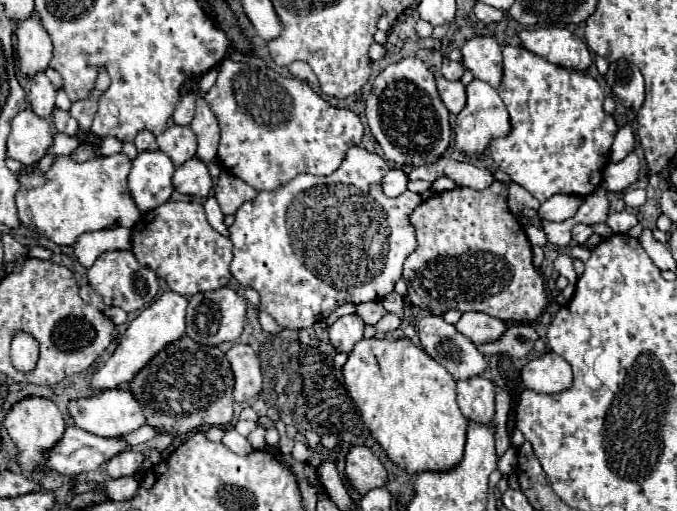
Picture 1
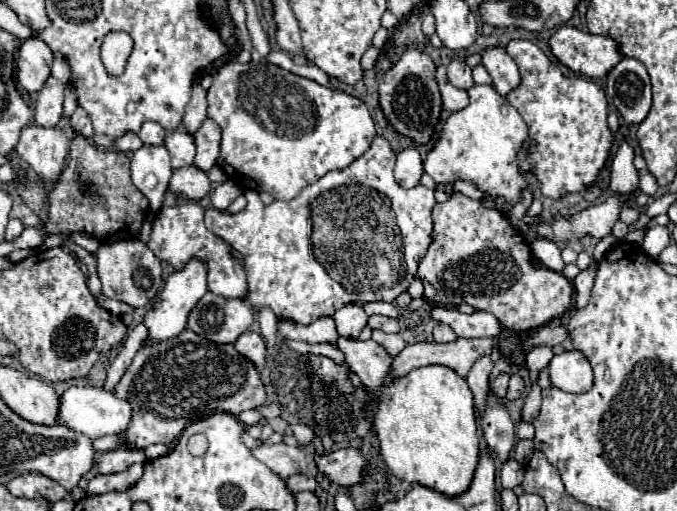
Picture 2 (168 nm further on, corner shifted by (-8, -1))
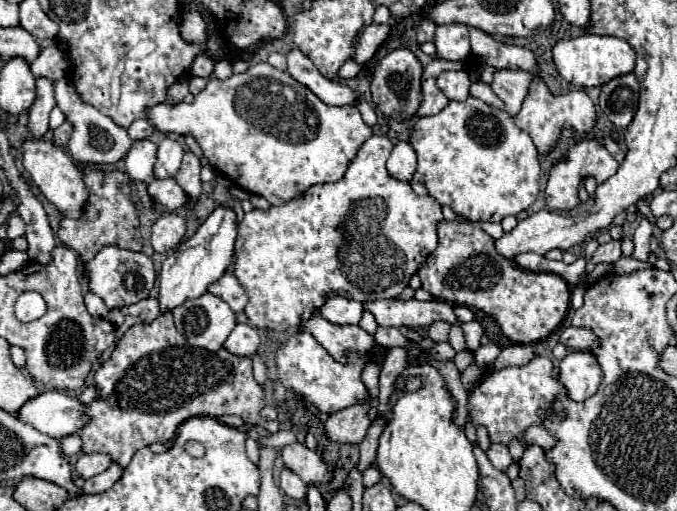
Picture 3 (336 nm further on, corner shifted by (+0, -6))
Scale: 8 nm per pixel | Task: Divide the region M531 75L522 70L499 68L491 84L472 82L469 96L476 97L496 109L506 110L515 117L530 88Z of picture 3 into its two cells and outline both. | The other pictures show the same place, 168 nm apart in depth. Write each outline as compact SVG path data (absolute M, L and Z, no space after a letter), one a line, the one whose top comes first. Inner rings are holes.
M499 68L494 72L490 87L502 99L506 112L513 118L521 109L530 83L531 75L527 72Z
M472 82L469 90L469 96L476 97L487 103L491 107L496 109L505 110L505 104L498 96L492 91L490 84L484 84L482 82Z

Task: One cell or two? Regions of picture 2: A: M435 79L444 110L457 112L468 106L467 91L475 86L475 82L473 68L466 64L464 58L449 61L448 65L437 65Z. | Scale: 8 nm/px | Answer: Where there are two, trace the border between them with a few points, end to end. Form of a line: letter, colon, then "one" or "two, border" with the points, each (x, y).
A: two, border (447, 65), (447, 79), (458, 88), (467, 90)

